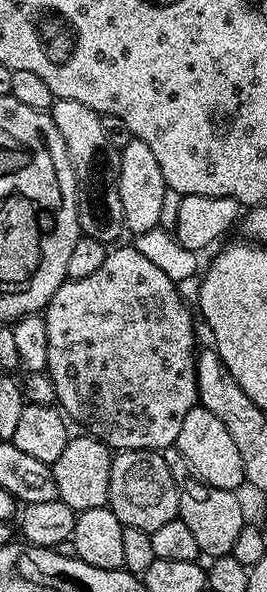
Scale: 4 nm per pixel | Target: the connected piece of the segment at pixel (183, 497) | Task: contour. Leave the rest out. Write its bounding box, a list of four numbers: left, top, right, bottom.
[174,471,244,557]

